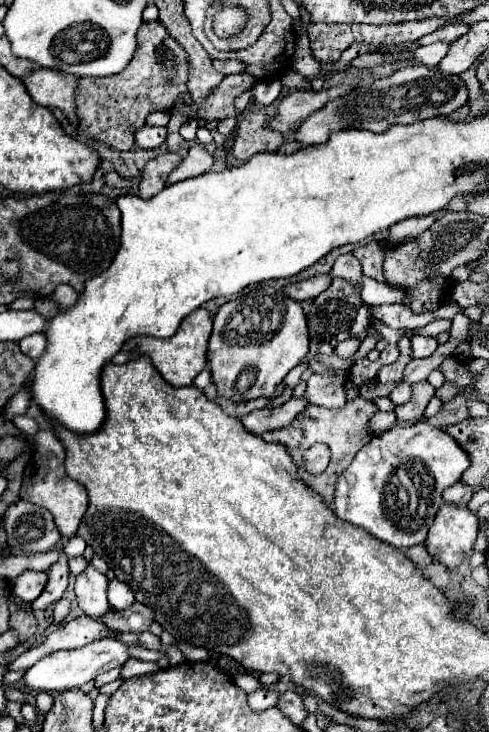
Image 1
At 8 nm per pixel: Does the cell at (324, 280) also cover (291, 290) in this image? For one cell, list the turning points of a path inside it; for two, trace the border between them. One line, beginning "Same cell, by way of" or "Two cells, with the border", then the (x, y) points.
Same cell, by way of (307, 292)

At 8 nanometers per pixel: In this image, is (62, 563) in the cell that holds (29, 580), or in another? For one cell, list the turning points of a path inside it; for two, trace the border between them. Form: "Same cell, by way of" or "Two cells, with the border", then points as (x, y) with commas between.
Two cells, with the border (30, 605), (36, 599), (38, 599), (38, 597), (42, 594), (44, 587), (46, 586), (47, 575), (44, 572)

